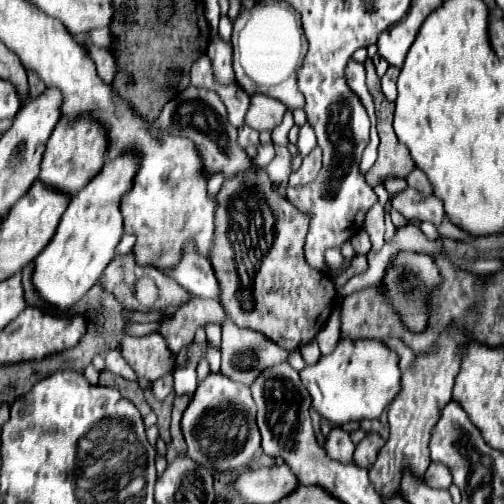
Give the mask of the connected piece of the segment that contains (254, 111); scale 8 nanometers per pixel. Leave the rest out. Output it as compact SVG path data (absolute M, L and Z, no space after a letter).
M252 95L244 123L252 129L274 129L280 123L284 111L286 107L276 99L268 95Z

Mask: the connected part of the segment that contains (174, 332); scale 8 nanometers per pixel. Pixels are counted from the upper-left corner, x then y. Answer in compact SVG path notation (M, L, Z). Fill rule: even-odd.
M196 297L188 305L182 305L182 309L172 319L164 319L160 323L160 335L176 353L194 341L196 329L206 327L208 323L222 325L224 321L226 315L218 301Z

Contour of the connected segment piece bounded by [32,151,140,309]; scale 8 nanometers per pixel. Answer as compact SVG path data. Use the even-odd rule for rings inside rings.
M134 151L122 153L116 159L108 159L100 173L70 199L56 235L34 259L36 267L32 283L38 293L58 309L68 309L80 301L90 287L98 283L102 271L116 255L116 247L124 235L120 199L132 189L132 181L140 169L138 159L140 157L136 157Z

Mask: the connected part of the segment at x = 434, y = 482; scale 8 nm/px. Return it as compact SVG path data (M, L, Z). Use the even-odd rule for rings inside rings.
M430 463L424 481L428 481L428 485L432 487L440 487L440 489L448 489L452 485L452 473L444 463Z

